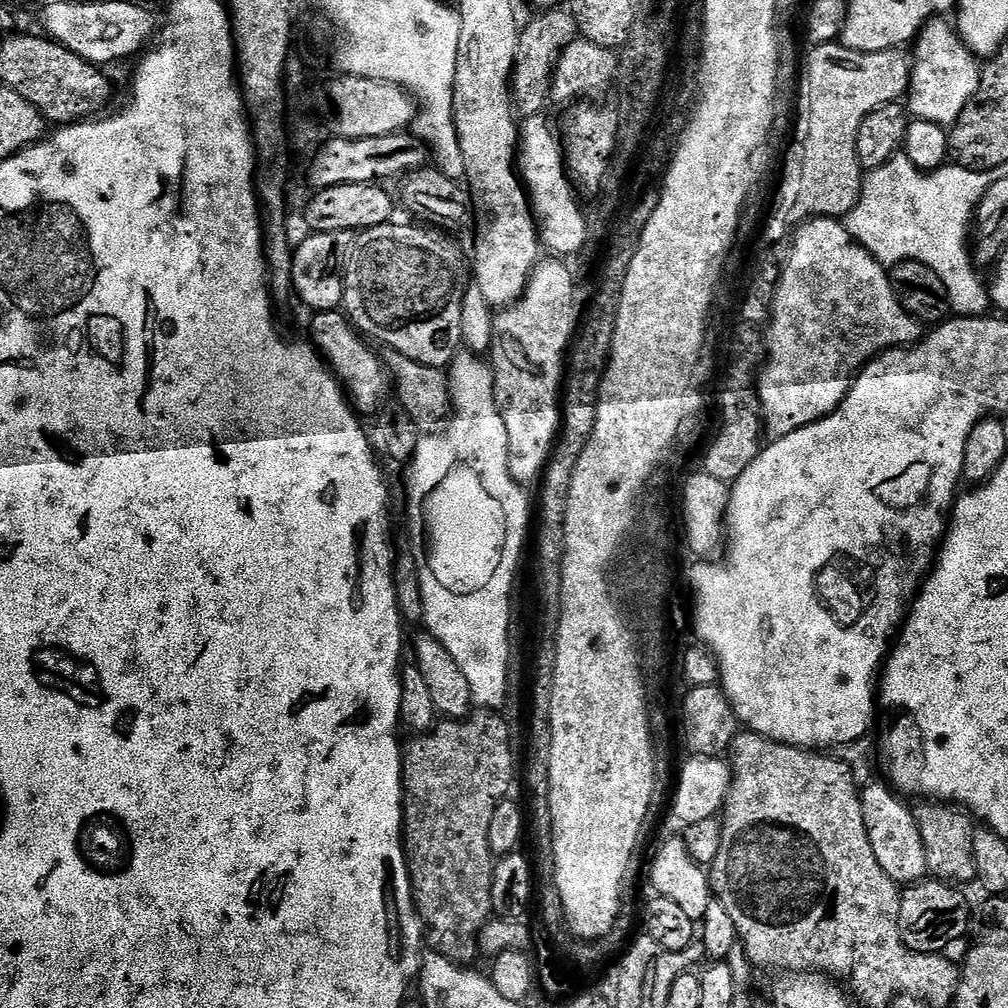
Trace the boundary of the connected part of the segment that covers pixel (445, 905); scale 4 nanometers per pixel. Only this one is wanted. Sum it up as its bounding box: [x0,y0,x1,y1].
[402,710,517,966]

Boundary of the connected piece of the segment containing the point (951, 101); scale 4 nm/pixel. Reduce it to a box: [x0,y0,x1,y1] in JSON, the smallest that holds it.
[906,18,982,126]

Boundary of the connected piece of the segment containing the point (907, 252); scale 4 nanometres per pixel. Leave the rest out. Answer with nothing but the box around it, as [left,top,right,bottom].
[843,154,994,316]

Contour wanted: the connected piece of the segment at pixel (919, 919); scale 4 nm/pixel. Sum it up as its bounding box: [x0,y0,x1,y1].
[900,878,968,954]

